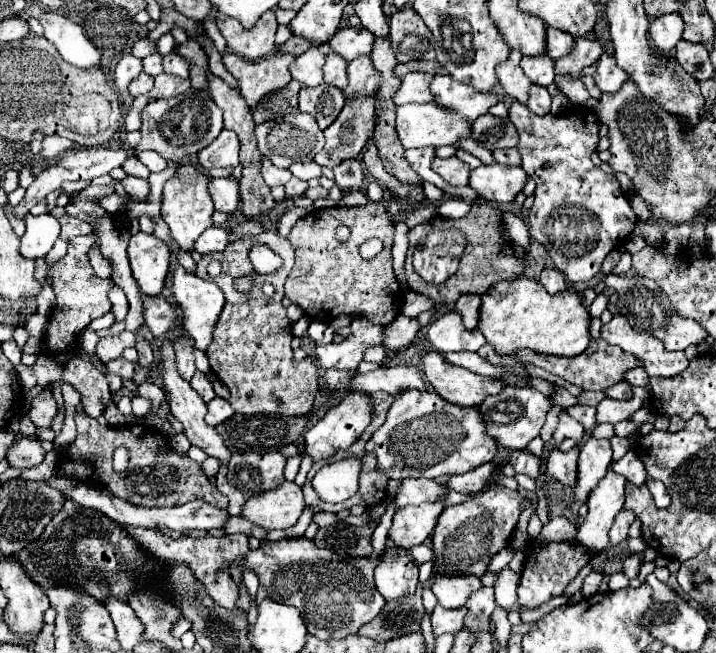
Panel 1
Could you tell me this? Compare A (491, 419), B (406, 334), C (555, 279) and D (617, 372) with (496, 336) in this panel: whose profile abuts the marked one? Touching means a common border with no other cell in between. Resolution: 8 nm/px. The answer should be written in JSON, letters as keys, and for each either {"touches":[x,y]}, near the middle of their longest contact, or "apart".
{"A":"apart","B":"apart","C":{"touches":[548,291]},"D":{"touches":[553,354]}}

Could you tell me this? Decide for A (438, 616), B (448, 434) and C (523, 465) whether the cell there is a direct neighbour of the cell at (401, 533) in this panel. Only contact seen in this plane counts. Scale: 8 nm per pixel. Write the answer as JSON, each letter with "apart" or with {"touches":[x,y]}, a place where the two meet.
{"A":"apart","B":"apart","C":"apart"}

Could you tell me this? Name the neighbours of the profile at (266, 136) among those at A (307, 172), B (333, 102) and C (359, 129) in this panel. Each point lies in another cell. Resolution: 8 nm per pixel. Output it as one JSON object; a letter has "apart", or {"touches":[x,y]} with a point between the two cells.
{"A":{"touches":[301,161]},"B":{"touches":[312,116]},"C":{"touches":[323,146]}}

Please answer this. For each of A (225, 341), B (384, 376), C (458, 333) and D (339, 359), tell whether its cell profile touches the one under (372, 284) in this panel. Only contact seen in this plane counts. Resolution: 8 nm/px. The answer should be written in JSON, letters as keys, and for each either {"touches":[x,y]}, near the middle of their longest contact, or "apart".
{"A":{"touches":[293,264]},"B":"apart","C":"apart","D":{"touches":[370,320]}}

